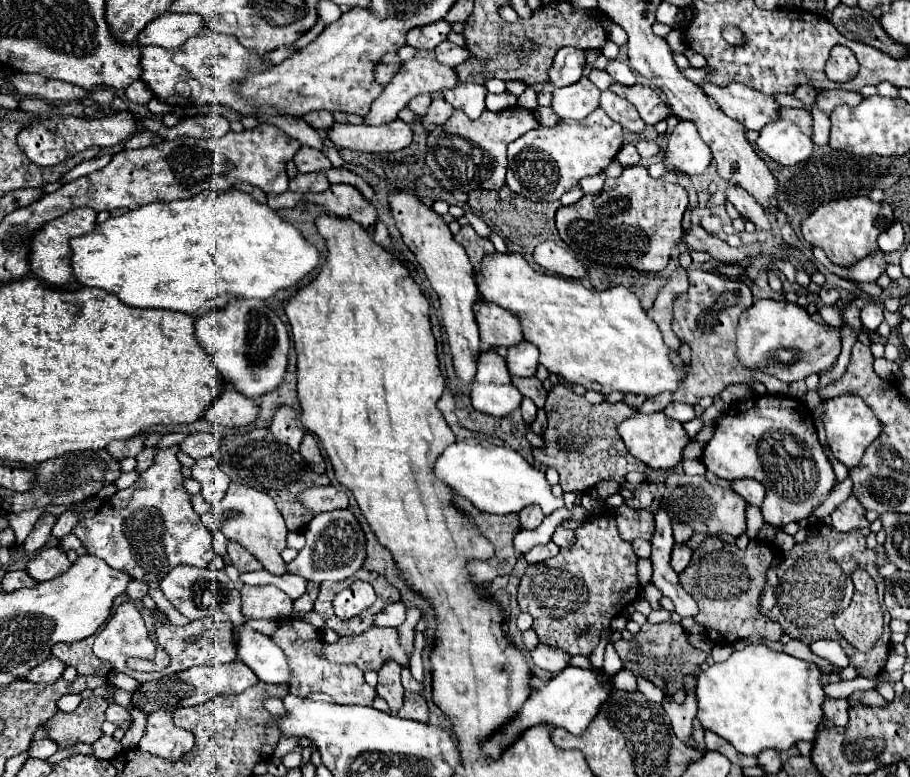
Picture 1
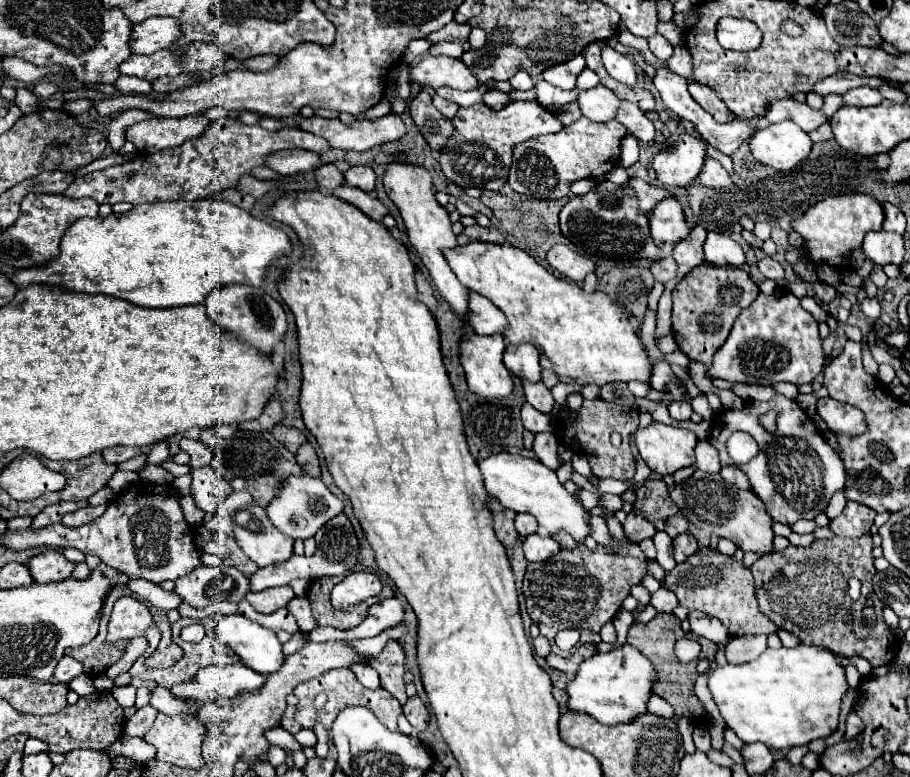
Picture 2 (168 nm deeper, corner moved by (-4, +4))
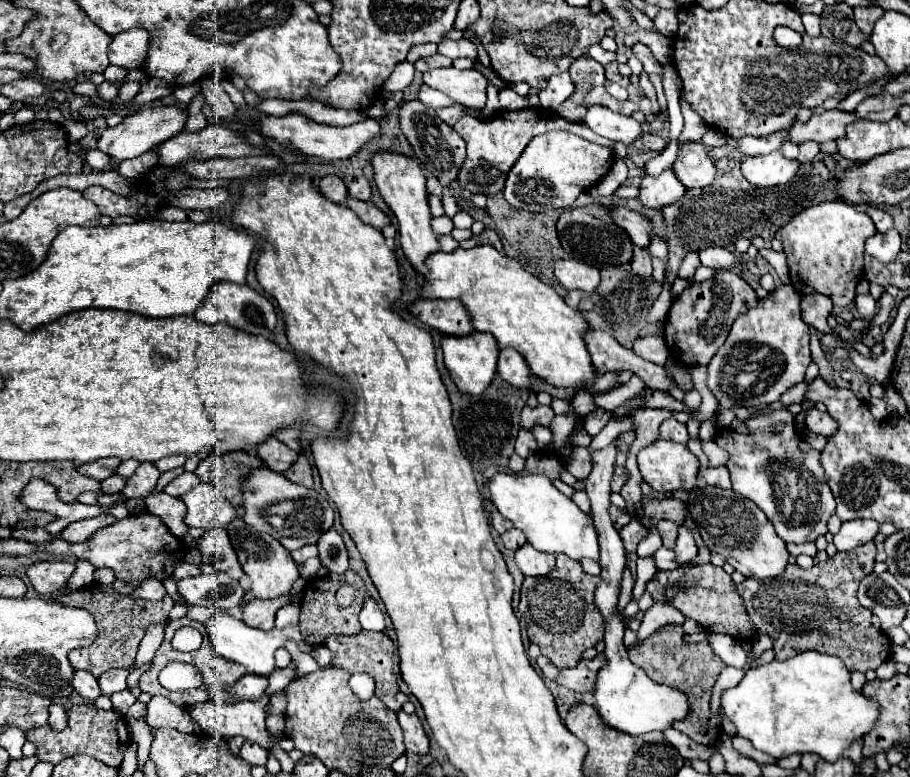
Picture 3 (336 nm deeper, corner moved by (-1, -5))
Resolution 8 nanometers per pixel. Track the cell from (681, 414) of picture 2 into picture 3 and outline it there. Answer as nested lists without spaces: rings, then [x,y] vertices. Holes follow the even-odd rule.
[[[674,417],[668,418],[660,426],[660,438],[664,440],[674,440],[680,444],[686,444],[690,439],[686,424],[679,422]]]

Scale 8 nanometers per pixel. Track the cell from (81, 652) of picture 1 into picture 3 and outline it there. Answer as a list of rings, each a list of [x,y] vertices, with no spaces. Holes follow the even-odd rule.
[[[92,584],[86,590],[78,590],[78,592],[60,596],[56,600],[64,602],[66,606],[82,606],[96,618],[98,636],[96,636],[94,644],[84,650],[72,650],[68,654],[68,660],[74,670],[88,670],[96,678],[100,678],[100,674],[104,674],[106,670],[112,670],[112,668],[130,668],[134,654],[138,650],[138,644],[144,638],[148,626],[166,622],[168,612],[174,606],[174,600],[168,594],[160,602],[152,602],[152,600],[116,594],[116,592],[112,592],[112,586],[106,586],[106,584]]]

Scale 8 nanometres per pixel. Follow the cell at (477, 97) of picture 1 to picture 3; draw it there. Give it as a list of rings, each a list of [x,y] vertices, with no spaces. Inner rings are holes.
[[[422,84],[420,92],[418,92],[418,98],[420,98],[428,108],[446,108],[446,106],[454,106],[454,104],[456,104],[452,98],[448,98],[446,94],[442,94],[442,92],[438,92],[438,90],[428,88],[426,84]]]

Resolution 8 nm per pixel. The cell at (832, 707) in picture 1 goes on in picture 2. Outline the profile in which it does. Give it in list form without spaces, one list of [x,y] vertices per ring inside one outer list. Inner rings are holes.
[[[851,711],[849,715],[847,715],[847,721],[845,721],[845,739],[849,741],[849,739],[853,739],[853,737],[857,737],[859,733],[863,733],[863,729],[865,729],[865,723],[857,717],[857,713],[855,711]]]

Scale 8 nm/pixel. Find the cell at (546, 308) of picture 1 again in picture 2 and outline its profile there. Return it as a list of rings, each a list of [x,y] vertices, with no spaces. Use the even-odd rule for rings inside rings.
[[[473,241],[469,245],[457,245],[453,249],[443,249],[443,255],[457,275],[457,279],[469,289],[477,291],[479,295],[487,297],[495,307],[499,307],[507,317],[505,339],[513,345],[533,343],[541,353],[541,367],[557,373],[559,377],[569,377],[581,385],[595,383],[607,385],[615,381],[649,381],[651,379],[651,365],[649,355],[643,349],[643,343],[635,335],[635,329],[629,323],[629,315],[625,309],[615,303],[605,293],[585,293],[577,283],[555,277],[547,269],[543,269],[531,255],[527,255],[519,247],[511,245],[497,245],[485,241]]]

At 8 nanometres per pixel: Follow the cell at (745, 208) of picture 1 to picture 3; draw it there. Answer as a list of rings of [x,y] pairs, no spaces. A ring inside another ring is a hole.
[[[688,142],[684,146],[680,144],[672,170],[678,174],[680,182],[686,188],[704,188],[710,186],[716,178],[716,166],[708,158],[706,148],[698,142]]]

